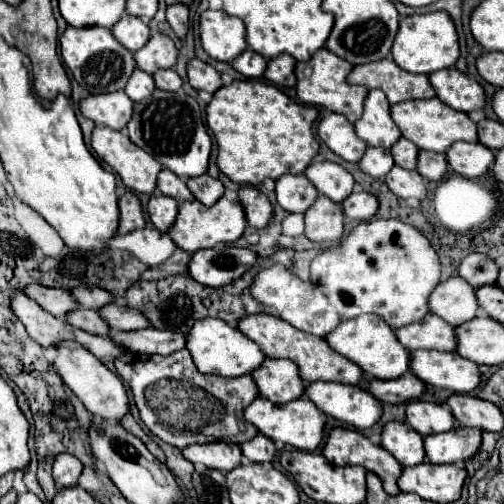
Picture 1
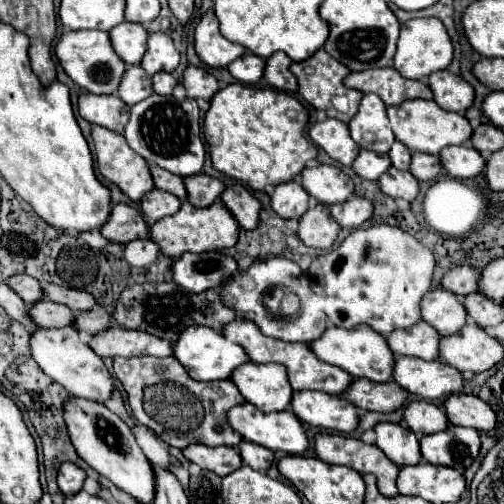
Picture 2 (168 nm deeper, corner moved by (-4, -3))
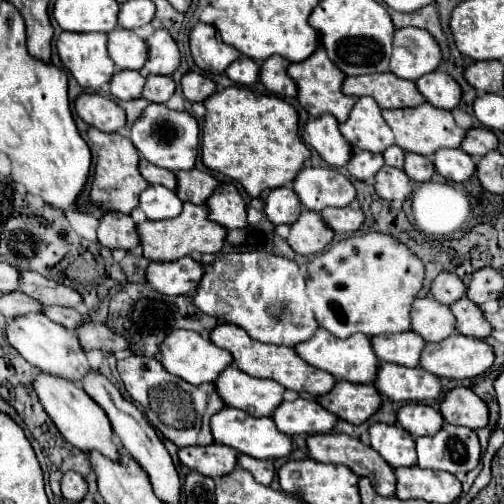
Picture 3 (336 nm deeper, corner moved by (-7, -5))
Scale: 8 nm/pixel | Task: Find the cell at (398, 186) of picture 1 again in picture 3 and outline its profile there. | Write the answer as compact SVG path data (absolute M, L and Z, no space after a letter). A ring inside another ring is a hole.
M384 165L376 175L376 193L388 201L404 201L412 193L412 183L402 169Z

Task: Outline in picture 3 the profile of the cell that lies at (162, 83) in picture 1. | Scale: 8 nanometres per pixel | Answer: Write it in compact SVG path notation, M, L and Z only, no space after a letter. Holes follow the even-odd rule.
M150 75L146 77L146 85L144 85L144 99L152 101L152 103L166 103L172 93L176 91L176 83L172 77L168 75Z

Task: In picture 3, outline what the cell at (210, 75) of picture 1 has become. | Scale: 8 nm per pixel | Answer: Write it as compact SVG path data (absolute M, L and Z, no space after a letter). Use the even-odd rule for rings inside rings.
M188 71L182 77L182 91L190 103L206 101L212 93L216 93L216 83L210 77L204 77L196 71Z

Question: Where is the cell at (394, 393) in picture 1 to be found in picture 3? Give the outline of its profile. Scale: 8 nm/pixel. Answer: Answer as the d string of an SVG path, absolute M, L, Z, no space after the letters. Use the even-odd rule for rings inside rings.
M338 381L330 393L314 399L340 419L354 425L370 419L382 405L382 395L374 385L356 385L348 381Z

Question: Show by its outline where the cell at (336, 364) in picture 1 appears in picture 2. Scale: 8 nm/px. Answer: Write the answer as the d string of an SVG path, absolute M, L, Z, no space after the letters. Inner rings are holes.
M247 319L231 321L229 325L223 327L223 337L241 345L251 363L257 363L257 365L261 365L261 363L279 363L279 365L283 365L287 369L291 389L295 389L295 391L313 389L313 391L323 391L323 393L329 393L329 395L339 395L351 383L349 373L345 373L343 369L339 369L335 365L319 361L315 357L315 353L311 353L307 343L285 343L285 341L279 341L279 339L265 337L257 329L257 325L253 325L253 321L247 321Z

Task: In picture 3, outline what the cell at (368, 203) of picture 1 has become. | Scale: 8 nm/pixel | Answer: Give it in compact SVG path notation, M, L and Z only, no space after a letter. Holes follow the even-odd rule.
M352 205L338 207L338 209L328 207L320 215L334 231L346 231L346 233L358 231L366 219L364 211L360 207L352 207Z

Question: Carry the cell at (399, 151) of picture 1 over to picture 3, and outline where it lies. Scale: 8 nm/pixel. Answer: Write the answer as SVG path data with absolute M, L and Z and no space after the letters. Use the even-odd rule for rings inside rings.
M392 145L392 147L388 147L384 153L384 161L386 161L386 165L390 165L390 167L396 167L396 169L402 169L404 167L404 149L400 149L398 145Z

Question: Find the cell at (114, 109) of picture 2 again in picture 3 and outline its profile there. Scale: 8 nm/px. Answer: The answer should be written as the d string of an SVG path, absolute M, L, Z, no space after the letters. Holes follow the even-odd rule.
M82 93L76 99L76 113L82 121L106 133L114 133L126 125L124 109L114 99L98 93Z

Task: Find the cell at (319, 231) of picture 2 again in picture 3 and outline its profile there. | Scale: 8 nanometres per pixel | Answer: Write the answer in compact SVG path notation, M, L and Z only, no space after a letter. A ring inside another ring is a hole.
M304 209L298 221L292 225L288 243L300 255L322 253L326 245L334 239L334 231L324 223L320 213Z

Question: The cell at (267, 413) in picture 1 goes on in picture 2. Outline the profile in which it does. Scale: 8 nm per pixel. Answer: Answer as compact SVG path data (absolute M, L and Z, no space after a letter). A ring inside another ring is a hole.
M243 403L237 405L233 409L229 409L227 413L227 421L233 427L235 433L239 433L245 441L263 445L271 451L285 451L289 455L301 455L305 453L305 449L309 447L309 441L305 437L305 429L301 425L301 421L291 413L291 411L279 411L279 413L261 413L259 409L255 409L251 403Z

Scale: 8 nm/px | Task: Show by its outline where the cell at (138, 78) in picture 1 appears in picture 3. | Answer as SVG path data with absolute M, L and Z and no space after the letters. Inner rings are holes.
M118 71L110 81L110 93L120 101L132 101L142 97L146 77L140 71Z

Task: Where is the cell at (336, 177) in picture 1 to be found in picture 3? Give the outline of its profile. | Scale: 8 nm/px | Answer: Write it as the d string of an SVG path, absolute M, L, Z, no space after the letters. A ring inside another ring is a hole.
M306 167L296 175L294 191L300 197L300 203L316 213L326 207L346 207L356 197L350 179L334 169L316 167Z

